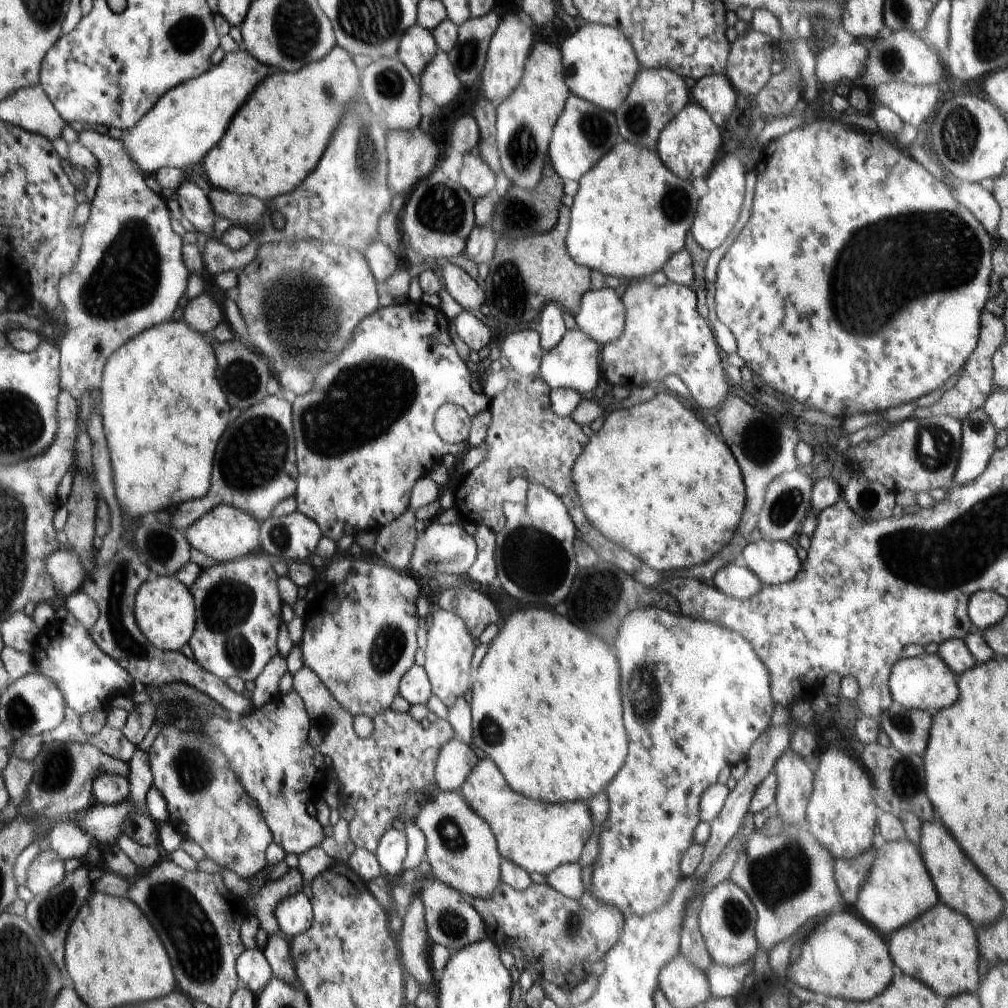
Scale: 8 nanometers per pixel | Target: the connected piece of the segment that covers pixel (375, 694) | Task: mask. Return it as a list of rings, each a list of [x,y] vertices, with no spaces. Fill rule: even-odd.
[[[357,557],[344,584],[328,588],[328,592],[322,596],[317,595],[318,604],[316,596],[306,602],[306,611],[303,613],[304,634],[298,644],[304,655],[305,666],[317,673],[334,700],[352,713],[353,717],[366,715],[374,719],[382,712],[389,711],[394,698],[400,694],[401,680],[415,666],[418,594],[418,584],[402,570],[392,565],[372,564]]]

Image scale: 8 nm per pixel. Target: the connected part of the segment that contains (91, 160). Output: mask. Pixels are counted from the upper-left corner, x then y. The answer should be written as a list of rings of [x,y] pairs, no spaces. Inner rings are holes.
[[[70,142],[67,146],[69,162],[73,167],[83,170],[87,175],[88,183],[84,186],[83,192],[86,196],[86,210],[92,204],[92,198],[96,194],[98,182],[100,182],[100,172],[98,159],[96,159],[86,146],[82,146],[80,142]]]

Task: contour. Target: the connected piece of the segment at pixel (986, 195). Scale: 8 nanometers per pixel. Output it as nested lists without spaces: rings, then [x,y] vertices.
[[[976,182],[956,184],[953,191],[956,200],[974,214],[974,218],[984,226],[988,235],[991,237],[992,234],[996,234],[996,228],[1000,223],[1000,210],[994,196]]]

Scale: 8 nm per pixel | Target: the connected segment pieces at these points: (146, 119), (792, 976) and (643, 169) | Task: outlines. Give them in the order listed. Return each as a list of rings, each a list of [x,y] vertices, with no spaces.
[[[244,49],[225,54],[222,62],[206,72],[206,75],[188,80],[166,92],[134,128],[124,131],[120,138],[124,152],[147,176],[154,176],[166,167],[187,171],[191,166],[200,164],[206,154],[220,143],[238,108],[271,71],[256,58],[246,54]]]
[[[838,912],[828,916],[822,924],[803,939],[800,958],[789,964],[787,976],[792,983],[826,994],[854,1001],[868,1001],[882,995],[891,985],[894,970],[893,957],[884,940],[868,928],[852,912]]]
[[[622,140],[587,175],[582,176],[579,184],[580,188],[570,210],[566,236],[568,254],[576,264],[618,277],[626,283],[645,280],[650,274],[663,269],[674,255],[685,249],[690,224],[693,224],[692,220],[697,216],[698,198],[692,182],[682,180],[670,172],[670,168],[666,168],[665,162],[654,150]]]

